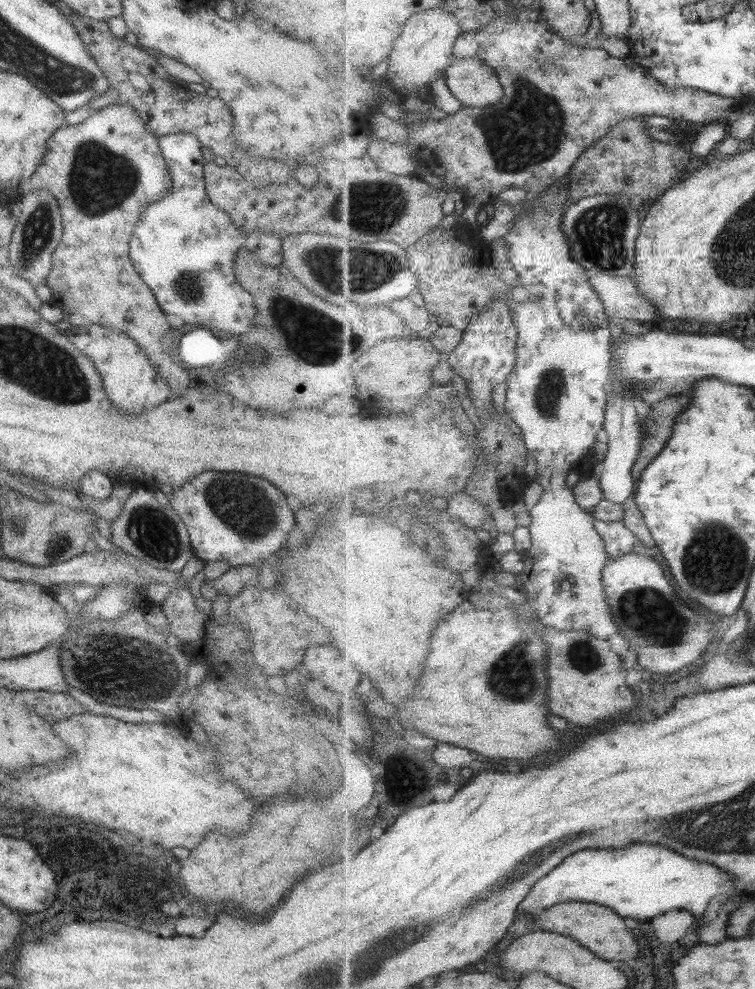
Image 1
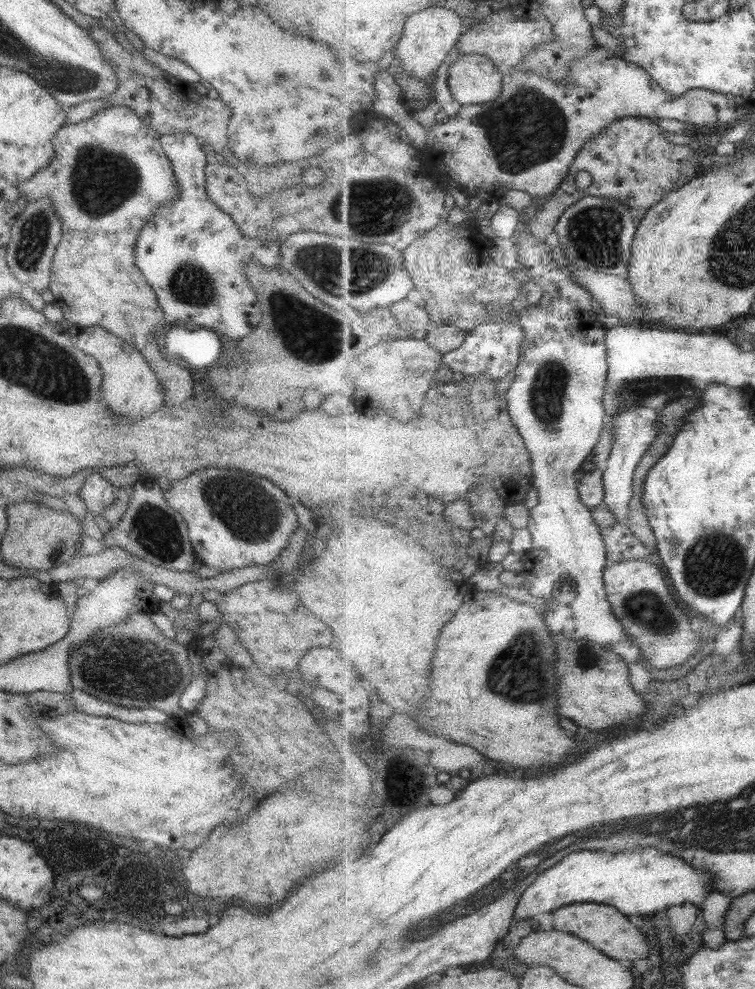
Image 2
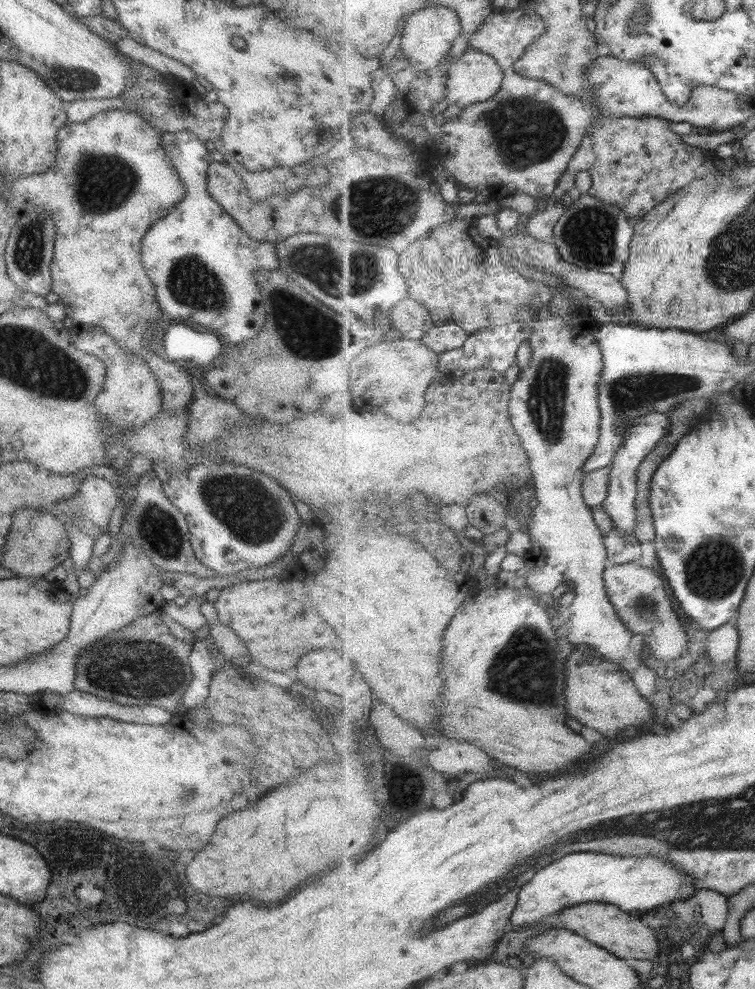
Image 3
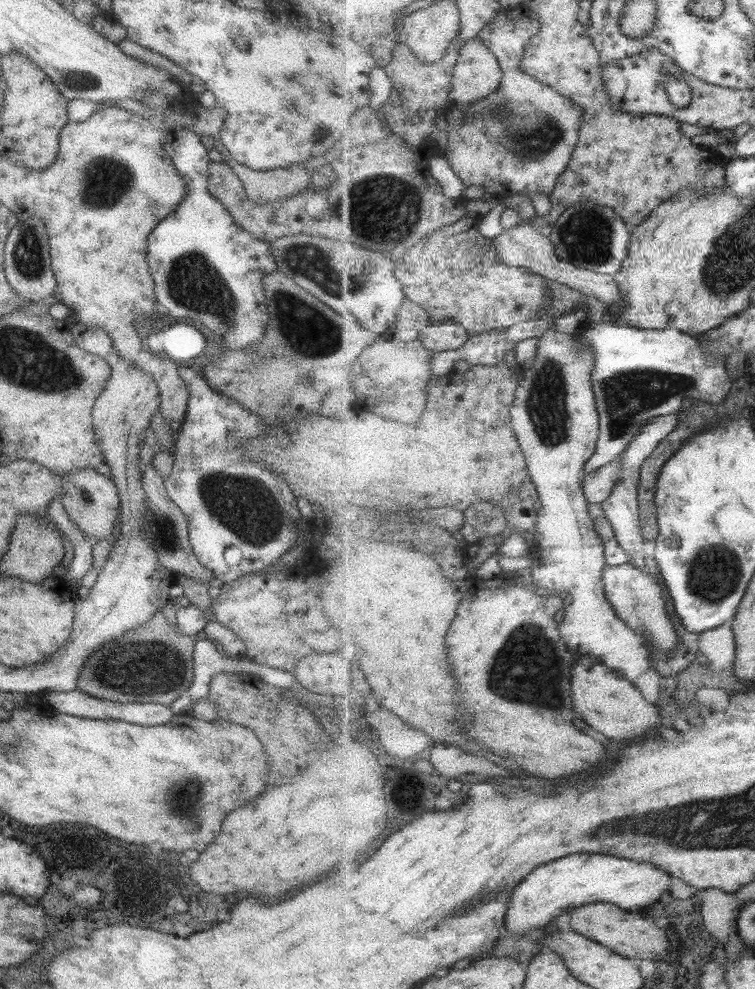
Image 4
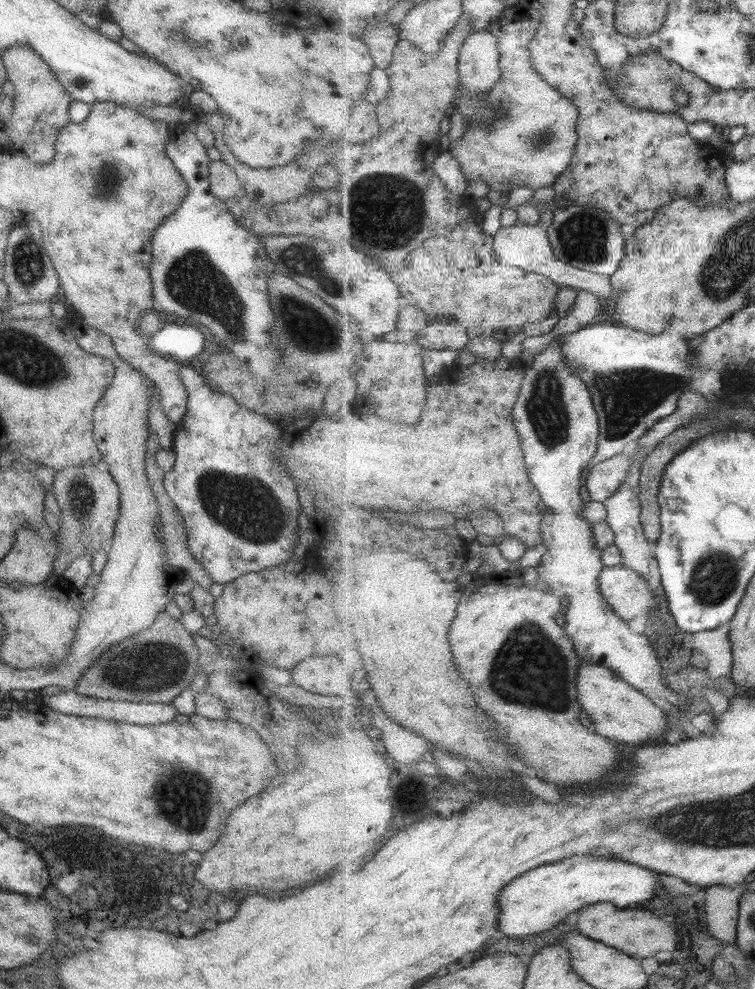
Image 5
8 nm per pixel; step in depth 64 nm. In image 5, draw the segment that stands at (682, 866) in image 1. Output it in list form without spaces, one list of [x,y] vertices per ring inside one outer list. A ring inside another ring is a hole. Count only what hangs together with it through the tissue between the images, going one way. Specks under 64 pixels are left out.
[[[575,856],[557,864],[534,868],[513,879],[500,892],[498,930],[500,934],[519,940],[547,930],[559,930],[557,926],[561,926],[561,922],[571,912],[579,913],[585,906],[592,906],[597,902],[613,902],[619,908],[627,908],[631,906],[631,902],[647,902],[653,898],[653,886],[659,874],[653,872],[637,864],[601,860],[593,856]]]

